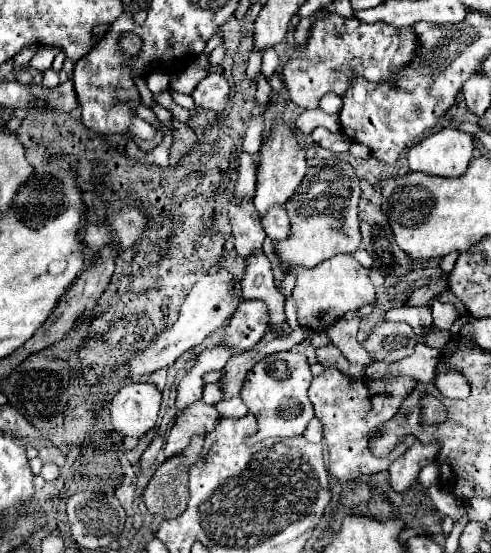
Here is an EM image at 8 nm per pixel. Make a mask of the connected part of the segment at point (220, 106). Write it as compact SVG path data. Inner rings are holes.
M209 75L209 77L205 77L197 85L197 89L193 91L195 105L199 105L203 109L213 109L217 113L225 111L227 95L229 95L229 85L227 85L227 81L221 75Z

